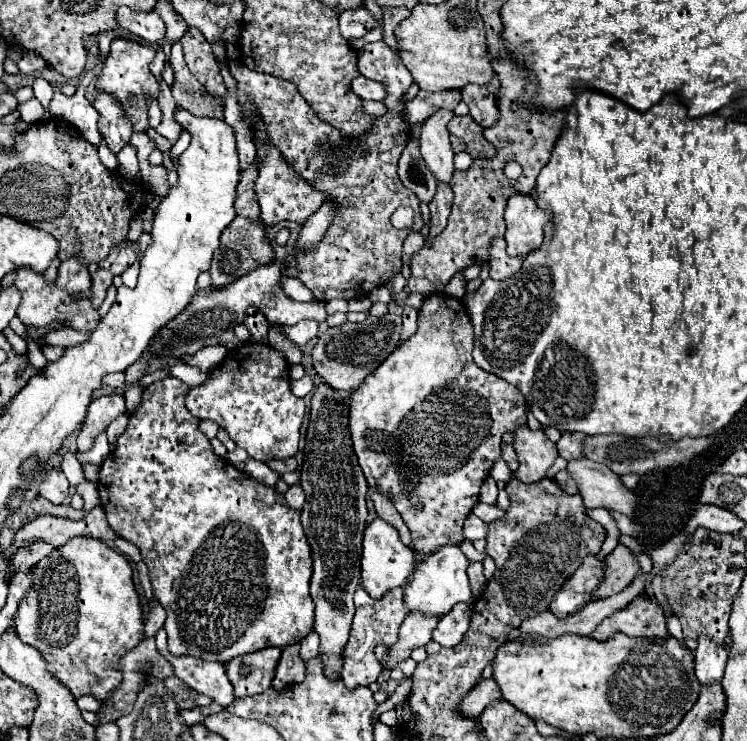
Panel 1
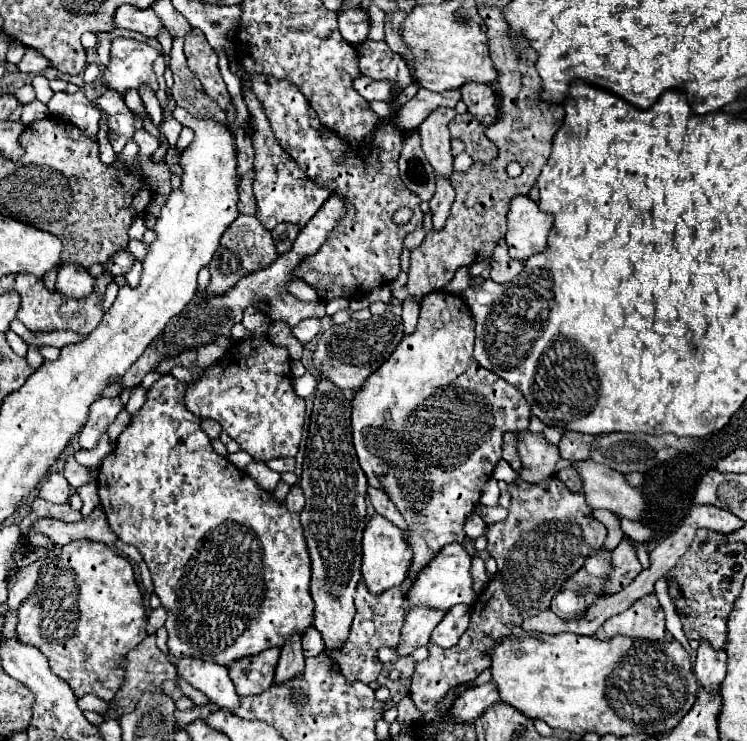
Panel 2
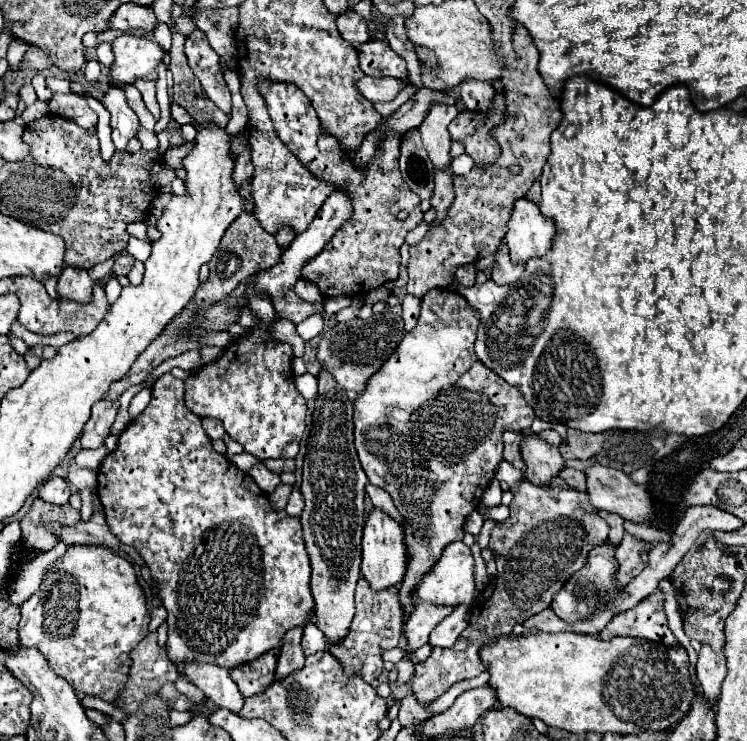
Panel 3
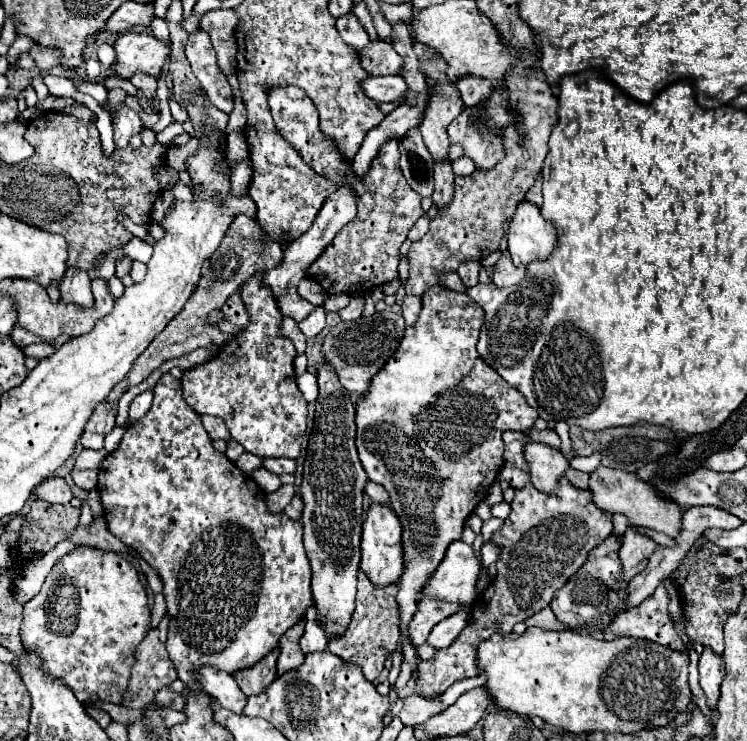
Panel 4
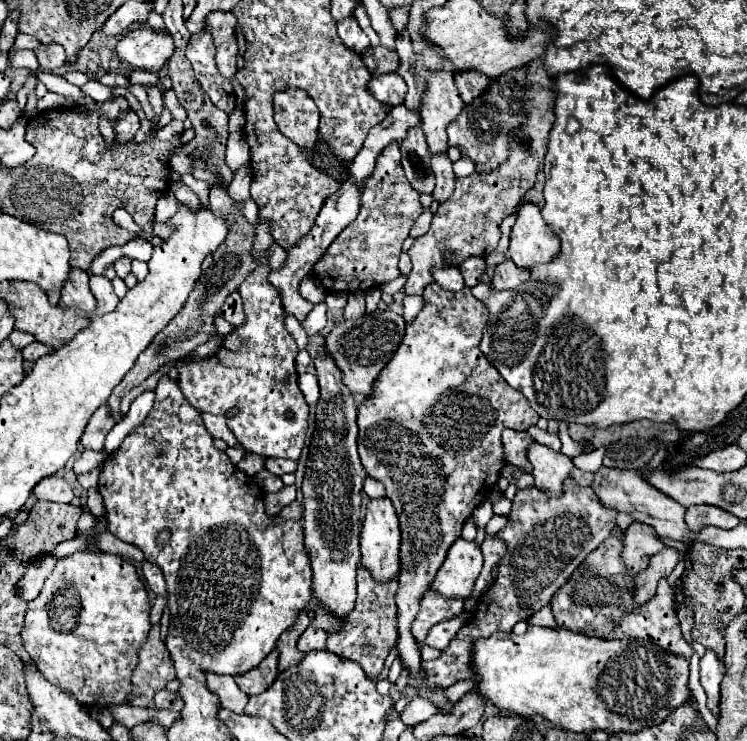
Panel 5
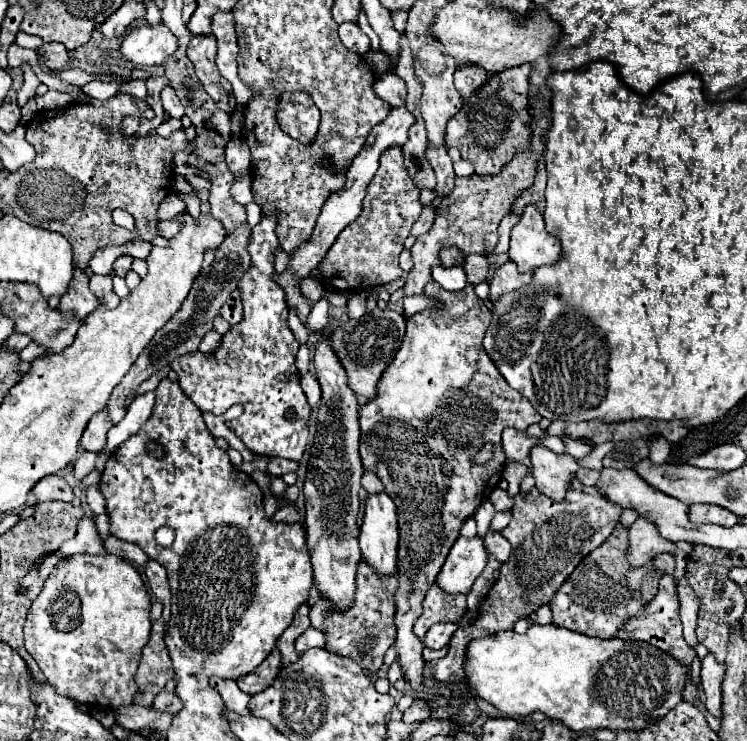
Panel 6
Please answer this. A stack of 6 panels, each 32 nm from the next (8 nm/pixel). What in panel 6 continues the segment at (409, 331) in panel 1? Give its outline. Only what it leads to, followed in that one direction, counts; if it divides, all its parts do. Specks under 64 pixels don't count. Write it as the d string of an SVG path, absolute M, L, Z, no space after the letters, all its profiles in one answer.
M420 294L420 296L404 296L404 316L406 318L410 318L410 316L414 316L414 314L418 314L424 308L430 308L430 306L432 306L432 300L428 296L424 296L424 294Z

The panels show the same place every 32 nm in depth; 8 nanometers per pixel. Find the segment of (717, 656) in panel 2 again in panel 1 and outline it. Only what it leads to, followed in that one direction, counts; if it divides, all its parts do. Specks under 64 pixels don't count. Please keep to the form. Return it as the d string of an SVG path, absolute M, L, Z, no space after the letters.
M708 636L696 638L698 648L694 650L694 664L696 664L696 678L706 684L712 680L722 680L728 650L724 646L714 644Z

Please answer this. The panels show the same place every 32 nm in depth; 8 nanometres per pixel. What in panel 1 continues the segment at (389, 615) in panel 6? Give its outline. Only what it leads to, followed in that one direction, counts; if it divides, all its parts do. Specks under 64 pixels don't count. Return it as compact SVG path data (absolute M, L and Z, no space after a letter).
M360 586L356 590L356 614L354 614L354 622L352 622L352 630L350 630L350 644L346 644L342 660L344 660L344 668L342 668L342 680L346 684L346 688L358 688L358 686L370 686L372 682L376 682L376 678L380 676L380 662L374 656L374 648L378 644L394 644L398 638L398 628L402 624L402 620L406 618L408 608L402 602L402 588L394 588L388 594L384 594L384 598L374 600L370 598L370 594Z

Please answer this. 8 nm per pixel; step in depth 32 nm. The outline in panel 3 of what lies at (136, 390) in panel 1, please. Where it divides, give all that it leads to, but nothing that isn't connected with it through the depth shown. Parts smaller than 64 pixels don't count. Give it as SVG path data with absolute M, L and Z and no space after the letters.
M144 388L144 390L140 390L140 392L130 400L130 406L128 406L130 418L134 420L138 414L142 414L142 412L144 412L144 408L148 406L148 402L150 402L150 390L148 390L148 388Z

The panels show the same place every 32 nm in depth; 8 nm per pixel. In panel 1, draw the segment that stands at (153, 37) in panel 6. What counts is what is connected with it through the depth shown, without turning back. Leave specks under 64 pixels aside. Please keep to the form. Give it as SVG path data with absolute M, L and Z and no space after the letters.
M112 40L110 54L102 66L100 76L96 78L96 90L110 94L120 108L128 114L132 122L134 132L146 132L148 130L148 98L158 98L158 84L152 72L148 70L148 64L156 56L154 48L140 46L136 40Z

